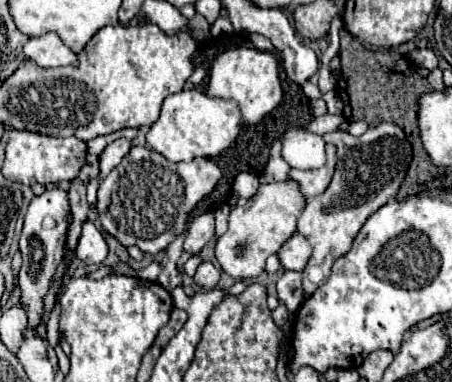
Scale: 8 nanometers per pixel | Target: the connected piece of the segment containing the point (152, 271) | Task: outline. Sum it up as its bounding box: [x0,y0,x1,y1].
[136,261,160,281]

